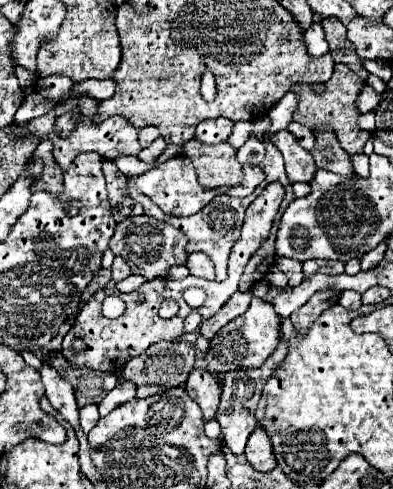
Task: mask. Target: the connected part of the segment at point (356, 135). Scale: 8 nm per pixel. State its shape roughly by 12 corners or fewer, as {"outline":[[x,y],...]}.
{"outline":[[334,64],[324,92],[294,84],[294,122],[330,126],[348,154],[370,132],[358,128],[354,100],[362,86],[346,64]]}

